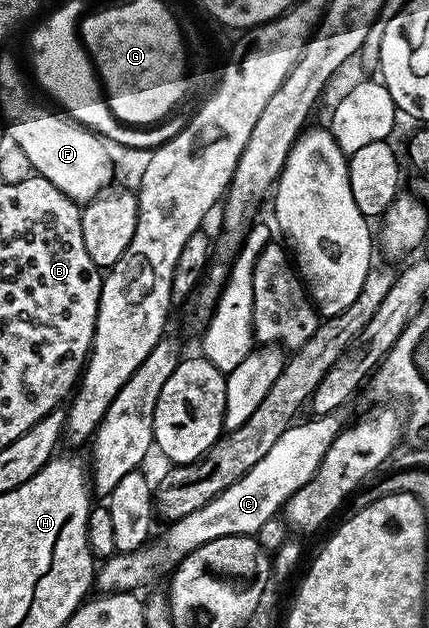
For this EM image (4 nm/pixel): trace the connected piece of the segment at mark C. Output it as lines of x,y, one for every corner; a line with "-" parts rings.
346,407
333,410
324,416
312,415
311,420
296,422
277,438
277,443
233,486
221,490
217,498
205,502
201,510
185,514
185,518
172,520
166,525
163,537
159,541
149,542
144,548
132,552
116,552
114,556
102,561
97,568
97,588
100,593
135,592
146,586
158,576
166,577
179,567
179,563
193,550
213,542
213,538
230,536
255,536
256,532
269,522
269,518
284,511
287,500
293,498
311,478
317,474
326,451
336,435
342,432
348,423

